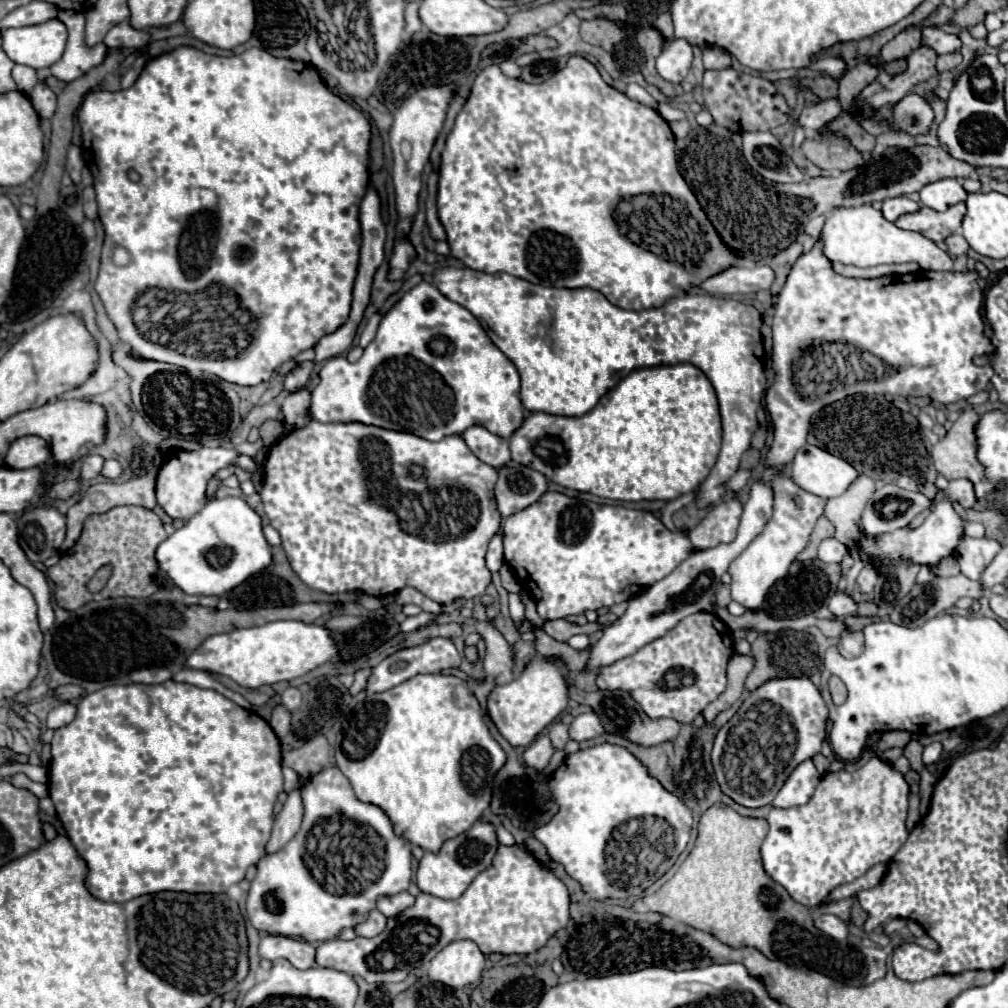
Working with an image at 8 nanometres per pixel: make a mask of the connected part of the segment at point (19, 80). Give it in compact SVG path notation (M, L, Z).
M15 64L13 70L11 70L11 76L13 76L13 80L15 80L15 84L17 84L17 88L21 92L29 92L29 90L33 90L35 84L39 84L37 72L33 68L29 68L29 66Z

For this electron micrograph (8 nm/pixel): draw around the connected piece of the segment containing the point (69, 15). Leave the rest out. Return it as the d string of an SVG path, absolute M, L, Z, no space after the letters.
M59 10L57 16L69 30L67 48L59 62L55 62L49 70L57 80L73 82L79 76L83 76L93 66L99 66L107 54L105 44L97 44L93 48L85 46L83 42L83 30L85 30L85 18L83 14L77 14L73 10Z

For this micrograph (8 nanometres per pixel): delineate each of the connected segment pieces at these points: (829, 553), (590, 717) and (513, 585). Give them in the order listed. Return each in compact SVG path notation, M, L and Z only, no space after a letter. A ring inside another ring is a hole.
M831 536L831 538L821 540L817 558L819 558L819 560L823 560L823 562L841 562L845 554L847 554L845 544L841 544L839 540L835 540L835 538Z
M589 712L589 714L579 714L571 726L569 726L569 738L575 740L575 742L581 742L581 740L591 740L595 736L603 734L603 726L599 722L599 718L595 716L595 712Z
M503 564L503 566L501 566L499 576L501 576L503 586L505 586L509 592L517 592L517 590L521 588L519 582L517 582L517 578L515 578L515 572L513 572L513 568L511 568L509 564Z

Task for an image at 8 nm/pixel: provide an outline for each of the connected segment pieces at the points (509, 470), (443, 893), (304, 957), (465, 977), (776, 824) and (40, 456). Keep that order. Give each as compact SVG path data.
M507 464L499 470L495 484L495 502L503 518L531 506L547 492L547 478L521 464Z
M475 822L469 830L447 840L437 854L433 852L423 854L417 866L417 886L421 892L433 894L445 900L459 898L467 890L471 880L491 864L495 852L497 852L495 826L485 822Z
M267 934L261 938L259 954L261 954L261 958L267 958L267 960L285 958L295 968L301 968L301 970L315 966L315 946L309 944L307 940Z
M457 940L445 946L429 964L429 978L451 988L463 988L481 978L485 956L471 940Z
M873 756L865 766L857 772L829 772L817 784L815 794L803 806L795 808L771 808L767 822L769 834L761 846L763 866L767 874L779 882L793 900L803 906L817 906L825 900L825 896L843 882L853 882L863 876L871 866L879 862L889 862L899 846L907 840L907 800L909 786L903 780L903 774L893 770L889 762Z
M23 436L11 444L7 458L5 458L5 466L15 468L15 470L25 470L25 468L41 466L49 458L51 458L51 450L43 438Z

